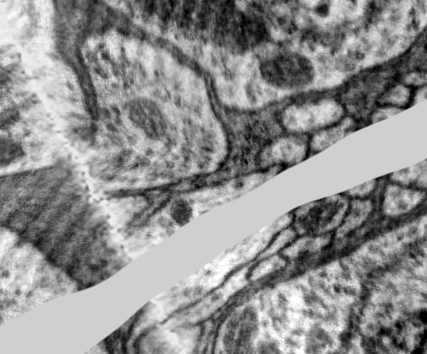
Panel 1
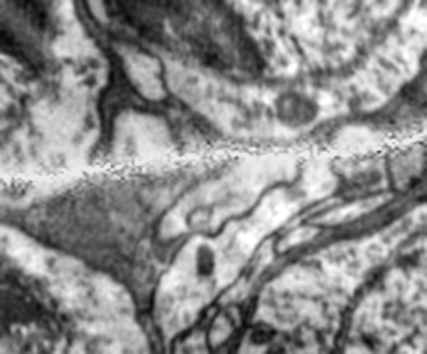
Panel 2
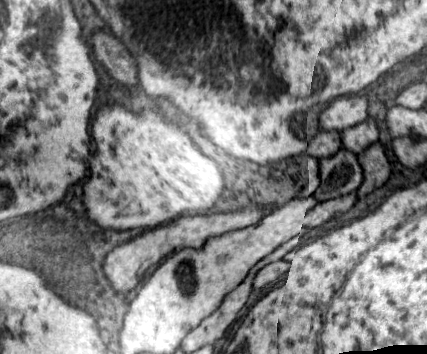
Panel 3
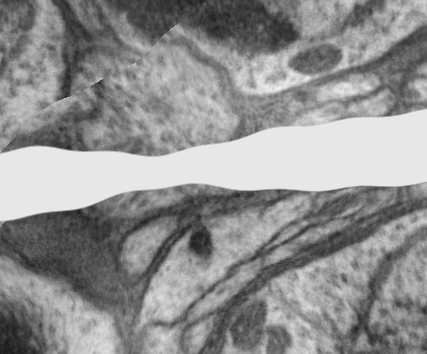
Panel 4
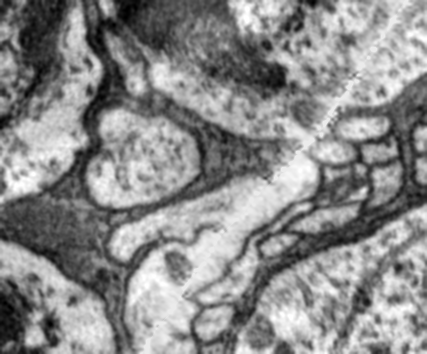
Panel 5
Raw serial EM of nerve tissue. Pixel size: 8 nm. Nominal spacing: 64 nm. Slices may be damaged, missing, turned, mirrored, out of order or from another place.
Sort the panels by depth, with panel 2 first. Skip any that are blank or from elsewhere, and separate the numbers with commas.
2, 5, 3, 4, 1

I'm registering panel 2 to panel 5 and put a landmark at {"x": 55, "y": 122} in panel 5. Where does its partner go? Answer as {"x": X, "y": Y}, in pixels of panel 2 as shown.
{"x": 62, "y": 109}

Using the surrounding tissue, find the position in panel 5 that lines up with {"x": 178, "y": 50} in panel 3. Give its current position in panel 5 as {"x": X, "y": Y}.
{"x": 169, "y": 31}

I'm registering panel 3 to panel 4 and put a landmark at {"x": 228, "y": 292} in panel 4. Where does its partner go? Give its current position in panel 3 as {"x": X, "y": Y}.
{"x": 215, "y": 327}

